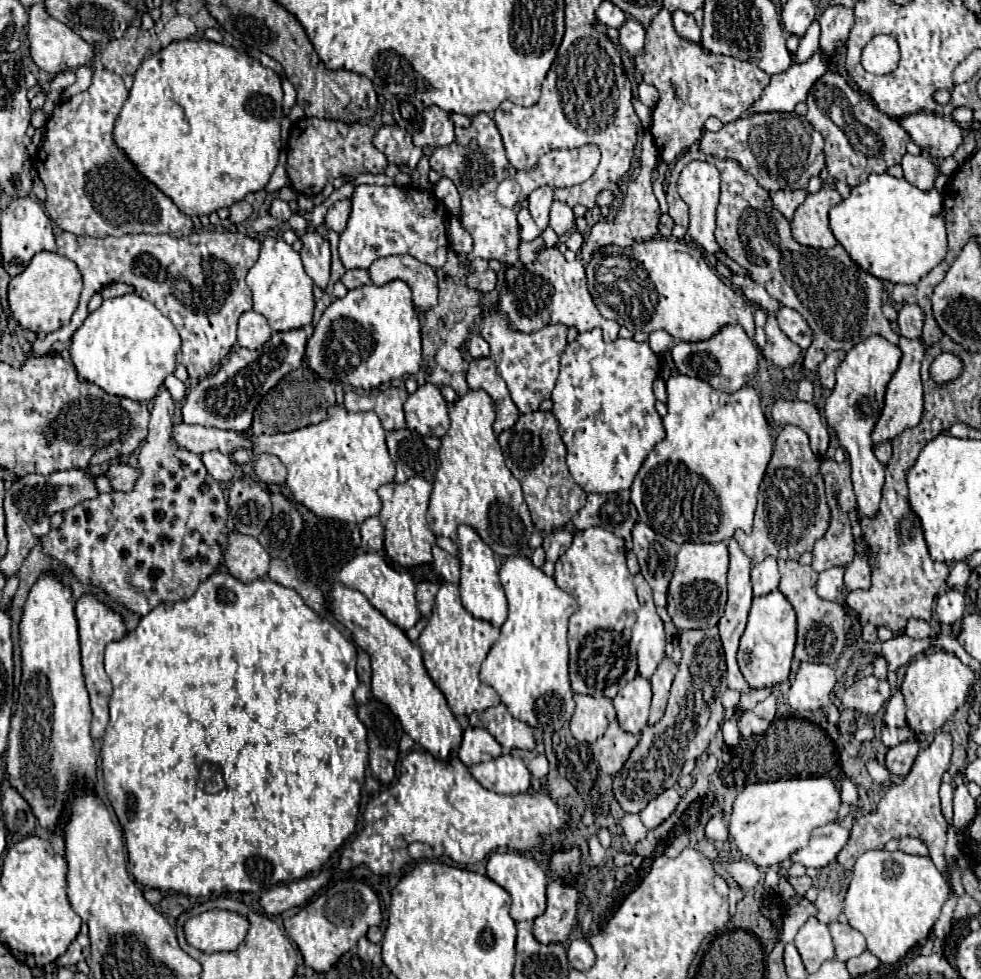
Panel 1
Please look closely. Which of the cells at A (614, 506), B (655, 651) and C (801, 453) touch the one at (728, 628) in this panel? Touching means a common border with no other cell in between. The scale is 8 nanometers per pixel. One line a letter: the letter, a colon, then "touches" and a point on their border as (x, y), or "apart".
A: apart
B: apart
C: touches (742, 550)

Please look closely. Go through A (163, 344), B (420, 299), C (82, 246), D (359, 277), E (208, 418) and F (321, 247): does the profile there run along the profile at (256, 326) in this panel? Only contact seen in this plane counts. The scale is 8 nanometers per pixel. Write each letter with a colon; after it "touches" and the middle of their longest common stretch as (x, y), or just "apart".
A: apart
B: apart
C: touches (237, 324)
D: apart
E: touches (257, 347)
F: apart

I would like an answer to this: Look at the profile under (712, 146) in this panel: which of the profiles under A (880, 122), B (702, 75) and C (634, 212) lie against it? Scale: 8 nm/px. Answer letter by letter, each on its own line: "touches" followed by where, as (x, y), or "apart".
A: touches (820, 135)
B: touches (735, 119)
C: apart

